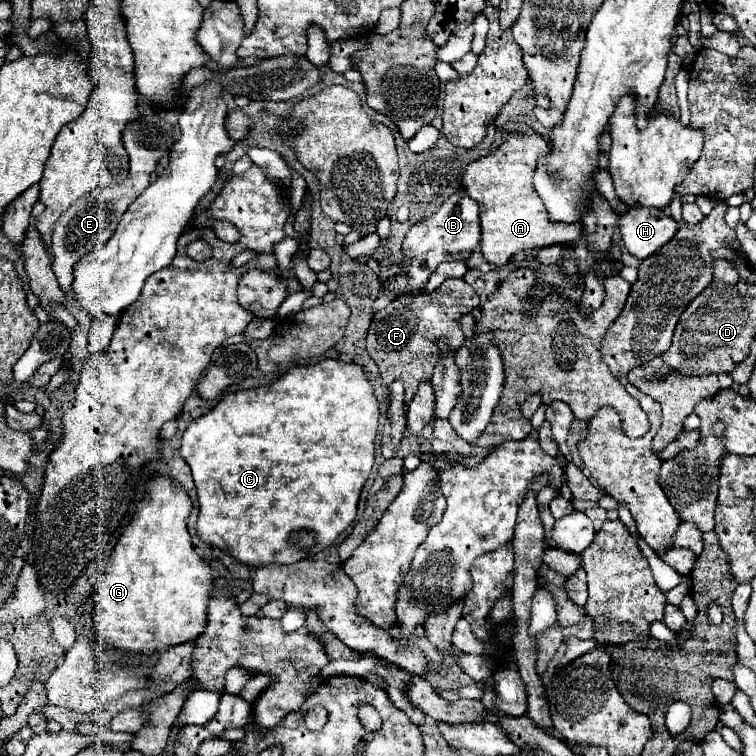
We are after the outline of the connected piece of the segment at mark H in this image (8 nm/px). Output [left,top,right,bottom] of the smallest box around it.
[617,208,679,260]

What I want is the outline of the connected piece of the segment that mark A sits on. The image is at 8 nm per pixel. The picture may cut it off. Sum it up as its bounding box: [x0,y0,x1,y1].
[461,132,583,266]

